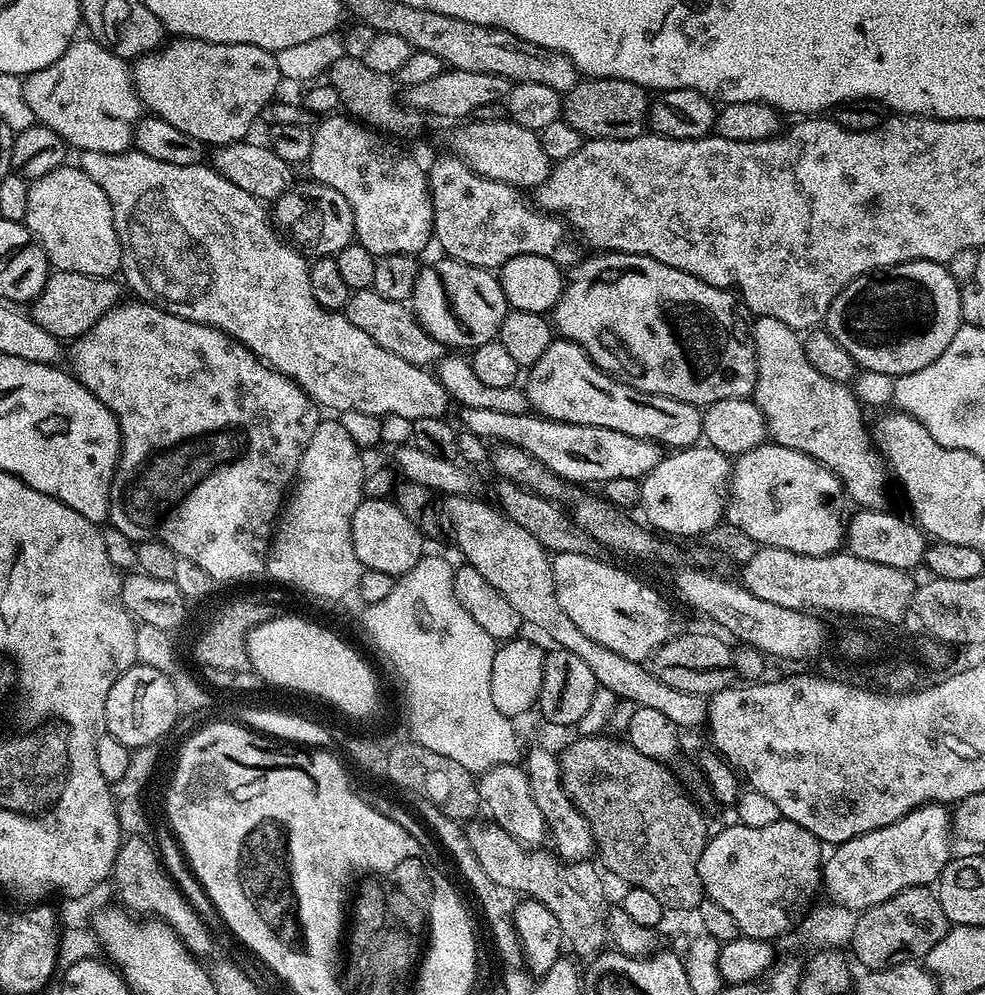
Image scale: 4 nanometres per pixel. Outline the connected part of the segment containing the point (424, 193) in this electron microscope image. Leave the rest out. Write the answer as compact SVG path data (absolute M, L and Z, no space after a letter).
M329 114L319 121L320 125L315 125L312 133L312 145L310 146L310 158L306 162L306 168L312 171L311 179L318 184L325 184L328 188L338 190L338 194L342 194L342 198L346 198L346 202L350 202L350 210L354 214L354 230L356 231L355 243L366 246L366 250L370 250L370 254L377 256L385 256L386 254L420 254L420 251L427 246L428 240L433 239L432 230L432 197L428 194L428 177L425 169L420 168L420 164L408 152L403 152L399 148L395 139L389 138L387 135L381 134L368 127L367 124L360 123L359 120L347 114Z

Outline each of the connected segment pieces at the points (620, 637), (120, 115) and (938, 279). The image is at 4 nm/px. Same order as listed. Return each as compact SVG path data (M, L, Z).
M555 553L551 562L558 606L562 606L566 618L570 618L570 622L574 622L574 626L578 626L578 630L582 630L586 638L594 638L594 642L606 646L606 650L614 650L614 654L622 654L622 658L627 660L651 661L657 650L674 635L672 612L650 585L643 584L626 569L615 568L606 561L604 558L596 559L583 554Z
M73 39L58 62L50 62L50 66L23 77L26 102L30 110L34 110L36 123L54 130L54 134L64 139L65 145L72 147L73 144L80 152L98 150L106 154L118 154L129 151L134 144L136 126L142 119L142 105L136 87L132 85L129 65L96 40L80 39Z
M911 260L896 268L885 268L875 274L854 278L854 282L847 284L838 294L838 298L834 298L826 317L826 330L835 338L838 346L842 346L842 350L846 350L850 358L854 358L854 362L863 371L878 371L881 374L897 377L914 374L914 370L922 370L922 366L930 366L930 362L934 362L934 358L938 358L938 354L942 354L942 350L946 350L946 346L954 342L954 334L958 334L962 323L962 306L960 305L962 288L959 283L956 285L955 278L944 268L947 267L943 263L934 260Z

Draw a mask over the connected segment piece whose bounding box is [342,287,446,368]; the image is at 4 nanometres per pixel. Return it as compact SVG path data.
M372 287L352 292L342 312L350 322L354 322L354 326L358 326L358 330L370 334L370 338L374 338L382 350L390 350L390 354L398 354L398 358L406 358L406 362L417 364L419 368L434 366L446 355L444 345L421 326L407 303L390 302L390 298L382 298L382 294L378 294Z

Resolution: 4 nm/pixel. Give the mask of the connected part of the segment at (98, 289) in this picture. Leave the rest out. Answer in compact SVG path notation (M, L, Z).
M53 271L48 277L46 286L31 301L30 315L46 334L54 334L62 342L77 340L86 334L110 309L121 303L121 281L107 276L87 276L73 272Z

